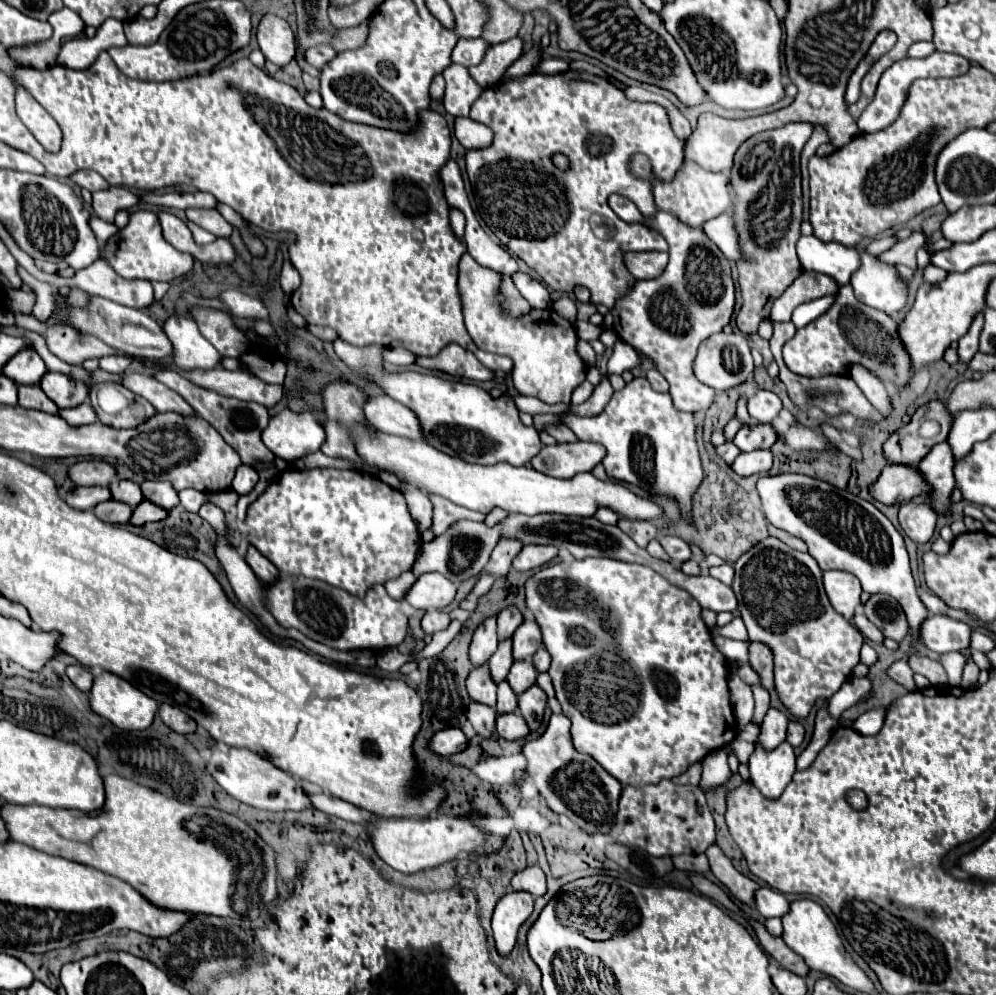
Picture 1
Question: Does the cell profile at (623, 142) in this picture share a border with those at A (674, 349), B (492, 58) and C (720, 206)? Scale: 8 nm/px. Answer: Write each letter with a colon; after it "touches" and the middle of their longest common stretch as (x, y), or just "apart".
A: touches (640, 213)
B: touches (491, 86)
C: touches (665, 182)

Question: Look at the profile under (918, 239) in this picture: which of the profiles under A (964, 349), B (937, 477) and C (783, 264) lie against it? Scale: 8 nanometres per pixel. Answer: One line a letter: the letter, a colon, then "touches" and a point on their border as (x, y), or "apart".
A: apart
B: apart
C: apart

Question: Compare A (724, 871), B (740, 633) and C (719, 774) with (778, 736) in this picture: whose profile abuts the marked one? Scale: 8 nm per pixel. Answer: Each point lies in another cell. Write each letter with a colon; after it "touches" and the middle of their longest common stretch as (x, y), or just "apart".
A: apart
B: apart
C: apart

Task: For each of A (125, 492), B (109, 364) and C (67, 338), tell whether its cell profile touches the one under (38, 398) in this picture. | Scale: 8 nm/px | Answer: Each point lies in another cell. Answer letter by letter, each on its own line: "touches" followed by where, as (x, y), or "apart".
A: apart
B: apart
C: apart

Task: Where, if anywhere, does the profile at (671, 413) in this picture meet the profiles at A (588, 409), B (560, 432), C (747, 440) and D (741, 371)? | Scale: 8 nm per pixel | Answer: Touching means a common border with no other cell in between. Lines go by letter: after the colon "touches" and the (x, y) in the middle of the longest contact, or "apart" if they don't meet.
A: touches (593, 415)
B: touches (570, 429)
C: apart
D: apart

